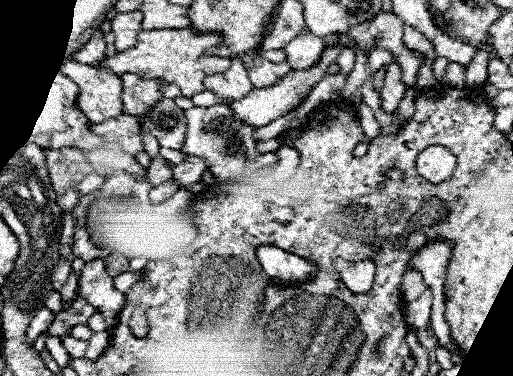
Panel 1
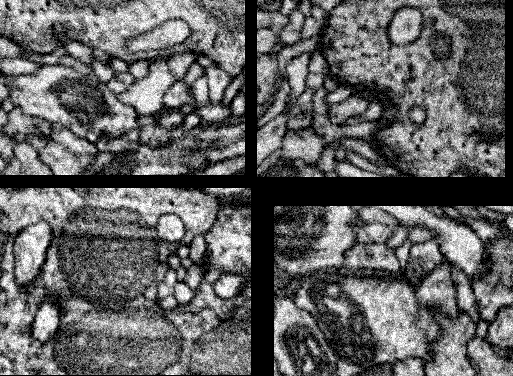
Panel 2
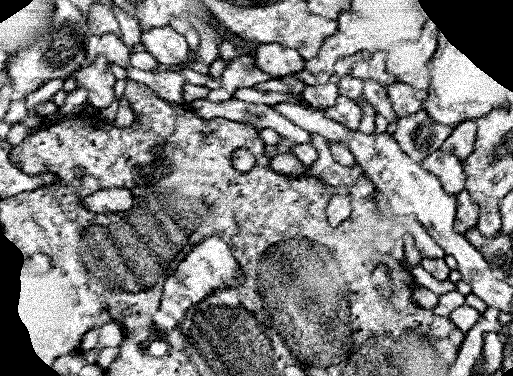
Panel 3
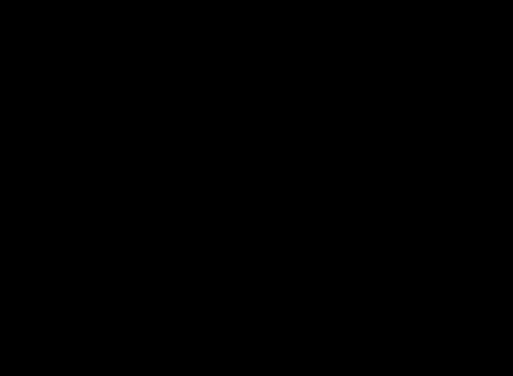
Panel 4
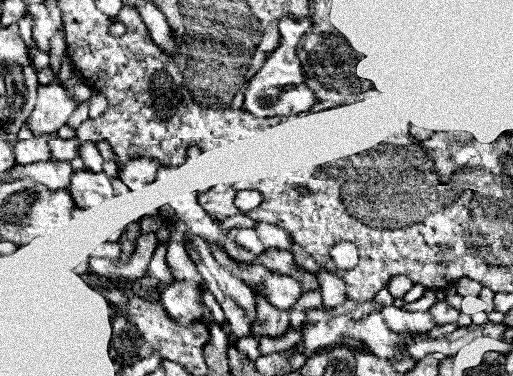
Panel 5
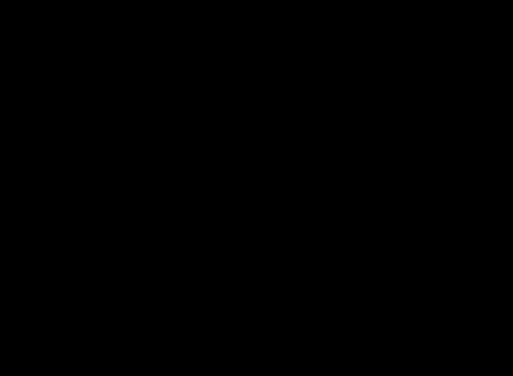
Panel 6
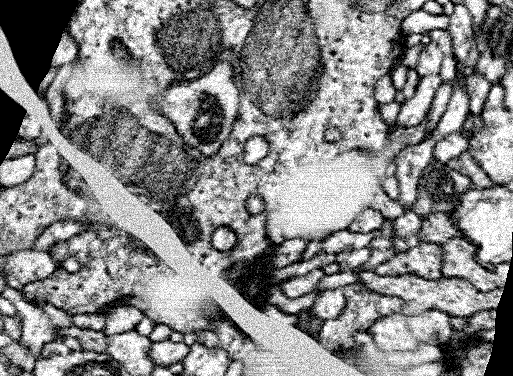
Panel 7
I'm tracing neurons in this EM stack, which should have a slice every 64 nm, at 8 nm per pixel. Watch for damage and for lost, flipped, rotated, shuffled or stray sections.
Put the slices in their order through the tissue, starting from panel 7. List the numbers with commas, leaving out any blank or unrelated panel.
7, 5, 3, 2, 1

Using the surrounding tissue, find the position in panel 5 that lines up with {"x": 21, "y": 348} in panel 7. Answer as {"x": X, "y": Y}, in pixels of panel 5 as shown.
{"x": 18, "y": 7}

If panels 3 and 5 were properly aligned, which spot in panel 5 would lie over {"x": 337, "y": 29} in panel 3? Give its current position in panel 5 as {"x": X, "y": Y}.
{"x": 199, "y": 371}

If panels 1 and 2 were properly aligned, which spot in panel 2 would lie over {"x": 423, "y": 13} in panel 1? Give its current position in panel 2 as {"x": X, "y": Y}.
{"x": 276, "y": 120}

